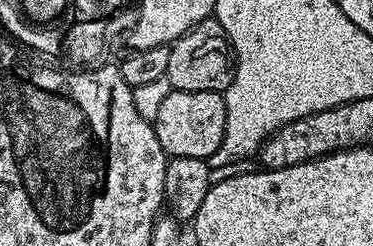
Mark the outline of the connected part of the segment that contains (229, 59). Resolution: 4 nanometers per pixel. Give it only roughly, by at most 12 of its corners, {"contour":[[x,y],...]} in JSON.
{"contour":[[211,17],[169,44],[175,91],[225,93],[234,80],[228,27]]}

